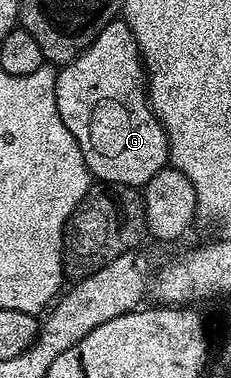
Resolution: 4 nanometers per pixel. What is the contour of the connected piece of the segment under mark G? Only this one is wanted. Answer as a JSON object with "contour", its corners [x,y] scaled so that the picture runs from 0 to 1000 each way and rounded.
{"contour":[[[532,50],[476,58],[299,172],[242,196],[242,270],[268,325],[320,357],[372,421],[385,460],[433,484],[619,495],[688,447],[732,434],[727,360],[641,270],[641,228],[606,127]]]}

